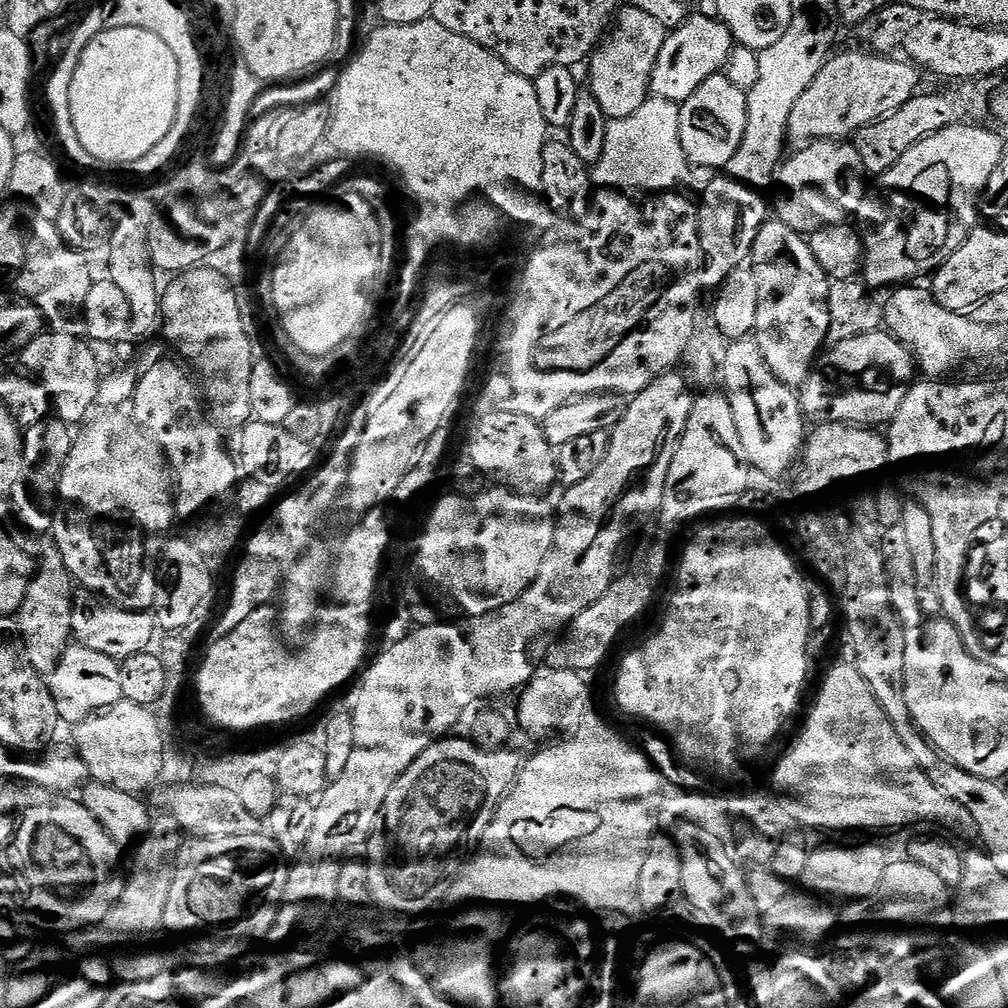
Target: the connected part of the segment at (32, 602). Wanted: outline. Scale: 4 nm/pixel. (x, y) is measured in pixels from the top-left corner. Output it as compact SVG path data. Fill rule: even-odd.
M55 546L45 547L37 563L36 573L27 587L26 598L16 615L26 652L30 654L30 660L41 674L51 674L64 651L73 643L72 584L74 585L74 578L69 574L60 549Z

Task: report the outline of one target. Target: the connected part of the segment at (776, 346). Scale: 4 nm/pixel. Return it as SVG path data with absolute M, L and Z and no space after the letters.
M769 218L754 238L750 267L758 278L758 322L754 339L766 364L783 384L803 384L814 361L828 344L830 306L828 275L818 266L808 240L778 218Z

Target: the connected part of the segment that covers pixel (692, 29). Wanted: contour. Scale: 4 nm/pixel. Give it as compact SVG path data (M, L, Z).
M689 15L684 23L671 29L662 46L662 54L658 54L658 62L654 62L654 74L652 75L652 96L666 98L681 105L706 78L721 75L732 56L734 41L732 31L724 25L724 21L712 16Z

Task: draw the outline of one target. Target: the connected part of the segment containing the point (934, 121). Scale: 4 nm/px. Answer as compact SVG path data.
M966 82L953 87L956 89L950 92L928 92L925 96L917 94L910 98L910 102L906 102L906 106L860 129L854 137L854 143L864 163L865 173L879 174L890 170L890 166L894 166L894 162L898 162L898 158L902 158L902 154L906 154L906 150L910 150L919 140L949 128L951 124L979 121L979 116L989 111L990 100L986 92L984 96L983 90L976 87L980 86Z

